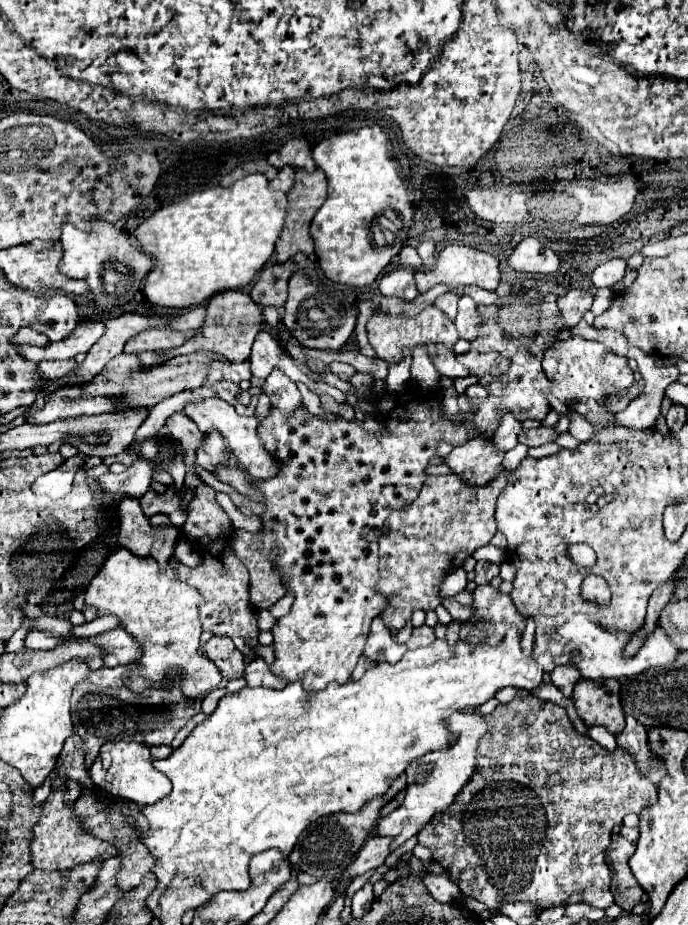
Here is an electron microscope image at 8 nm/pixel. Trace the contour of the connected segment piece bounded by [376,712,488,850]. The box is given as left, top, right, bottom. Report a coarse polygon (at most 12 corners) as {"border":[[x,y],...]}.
{"border":[[448,716],[452,744],[412,762],[376,824],[392,850],[448,808],[476,768],[484,716]]}

